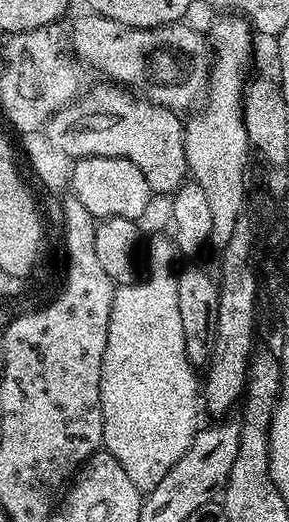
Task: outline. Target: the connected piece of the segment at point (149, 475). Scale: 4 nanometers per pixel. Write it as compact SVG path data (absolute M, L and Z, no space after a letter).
M165 235L155 236L149 243L150 279L145 279L142 283L140 283L140 281L126 283L116 288L114 300L111 301L106 352L103 353L101 377L101 412L103 413L103 433L105 434L103 447L104 450L111 452L115 457L115 461L119 461L119 465L123 465L123 469L127 469L127 477L131 477L131 485L138 487L142 493L153 491L155 485L159 485L159 481L163 481L163 477L167 477L171 465L175 465L175 461L179 461L179 457L183 457L183 453L187 453L187 449L193 444L193 439L196 437L199 430L199 424L197 424L197 405L199 409L199 375L193 364L190 363L187 353L185 352L183 321L179 318L177 275L175 271L169 268L173 263L173 255L175 256L174 240L170 238L170 236L169 239Z

